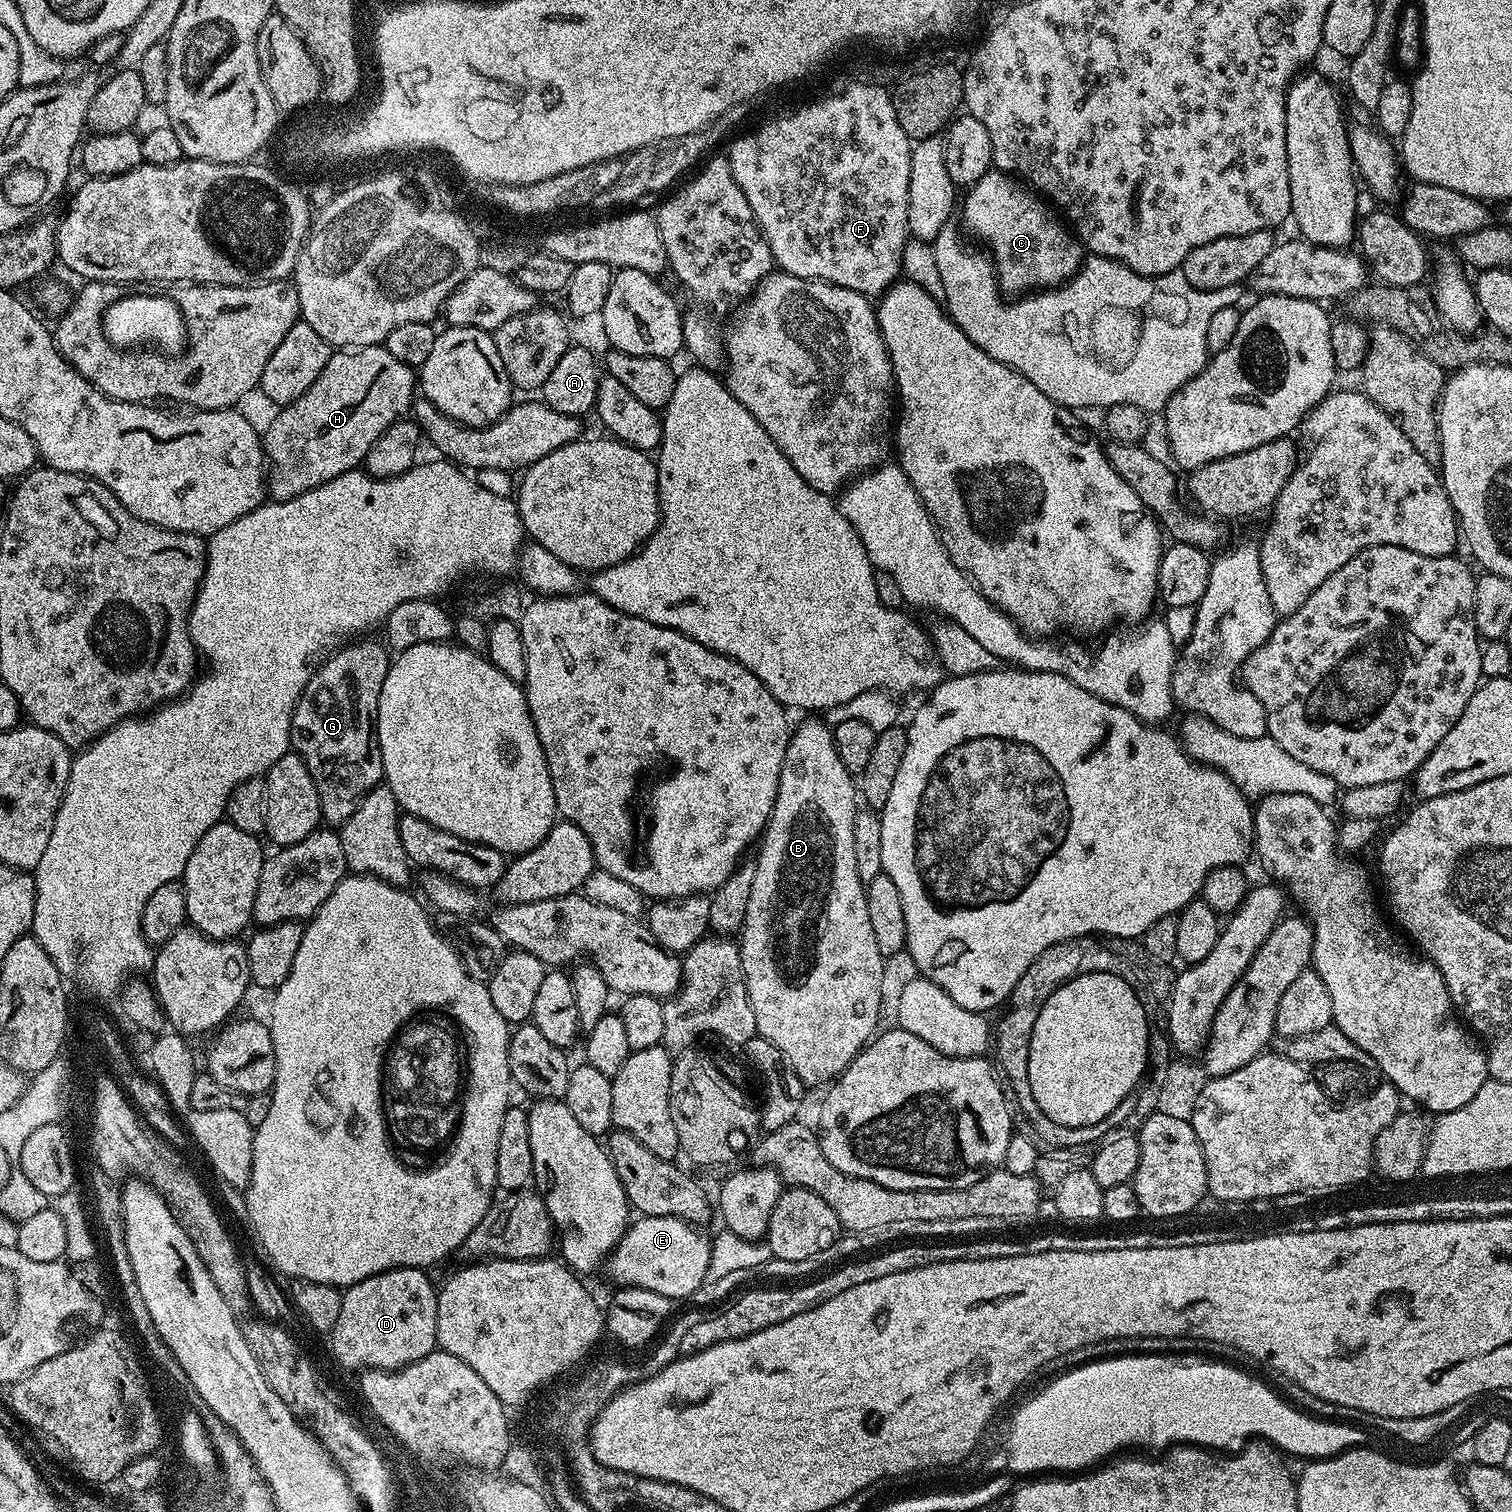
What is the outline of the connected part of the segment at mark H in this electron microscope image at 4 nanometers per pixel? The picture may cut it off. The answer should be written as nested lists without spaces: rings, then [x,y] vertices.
[[[371,344],[369,348],[333,351],[322,374],[314,378],[314,386],[310,386],[302,398],[283,405],[270,428],[262,434],[264,454],[271,468],[266,476],[266,488],[271,499],[298,498],[298,494],[314,490],[330,482],[330,478],[338,478],[338,474],[359,469],[383,432],[411,409],[417,392],[417,373],[408,364],[398,362],[388,348]]]

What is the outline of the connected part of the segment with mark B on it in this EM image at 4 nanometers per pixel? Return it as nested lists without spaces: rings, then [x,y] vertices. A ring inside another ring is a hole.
[[[804,718],[800,725],[788,737],[786,758],[782,762],[782,774],[778,782],[778,794],[768,819],[768,826],[762,833],[758,849],[760,853],[754,857],[756,869],[754,882],[750,886],[750,906],[746,906],[744,926],[738,933],[740,957],[746,990],[750,998],[750,1006],[754,1010],[756,1031],[766,1042],[776,1048],[777,1053],[792,1067],[792,1072],[804,1084],[824,1084],[836,1079],[840,1073],[848,1069],[848,1063],[857,1056],[877,1035],[876,1023],[880,1020],[880,1003],[884,1000],[884,964],[886,958],[878,950],[878,941],[874,939],[874,929],[870,927],[870,914],[866,910],[866,885],[858,878],[858,869],[854,867],[854,818],[858,811],[858,784],[853,773],[842,766],[842,758],[838,758],[838,746],[832,737],[832,728],[823,719]]]

